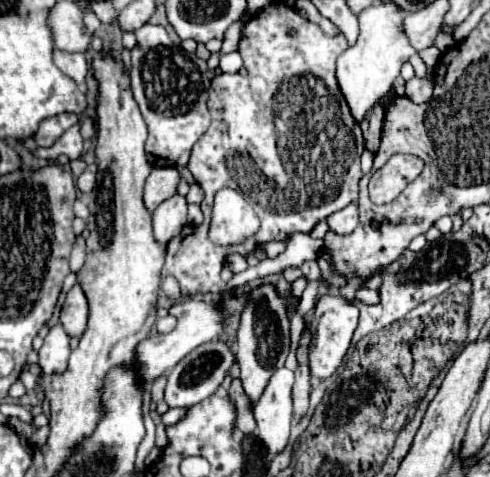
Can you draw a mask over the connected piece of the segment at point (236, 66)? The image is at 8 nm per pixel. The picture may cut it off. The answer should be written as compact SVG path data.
M237 51L221 55L221 59L219 59L219 67L223 69L223 73L237 73L241 69L241 65L243 65L243 61Z

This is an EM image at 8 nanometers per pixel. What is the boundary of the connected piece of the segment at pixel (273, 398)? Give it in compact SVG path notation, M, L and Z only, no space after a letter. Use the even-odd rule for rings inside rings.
M287 367L277 369L253 409L257 421L255 437L265 443L269 453L283 451L289 441L289 421L293 415L293 381L293 371Z

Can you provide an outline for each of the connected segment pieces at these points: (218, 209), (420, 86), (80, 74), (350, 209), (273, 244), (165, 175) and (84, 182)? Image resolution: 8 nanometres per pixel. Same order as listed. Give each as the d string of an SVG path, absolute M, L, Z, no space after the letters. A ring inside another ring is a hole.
M221 189L215 195L209 239L217 245L233 245L255 235L259 217L235 189Z
M427 69L425 77L413 77L411 81L407 81L405 85L405 95L413 101L413 103L427 103L433 95L433 85L431 85L433 77L431 77L431 69Z
M55 49L53 51L53 61L55 65L67 75L71 77L75 83L83 83L85 81L85 75L89 71L89 65L83 57L83 53L67 53L67 51L61 51L61 49Z
M351 203L351 205L347 205L345 209L335 211L333 215L327 217L327 223L329 223L329 227L331 227L335 233L339 233L339 235L351 233L351 231L357 227L357 223L359 223L359 209L357 209L357 205Z
M271 241L259 247L258 250L265 251L269 258L275 258L277 255L284 251L285 246L286 241Z
M155 167L151 171L143 193L145 207L151 215L161 201L165 201L169 195L177 191L177 183L179 183L179 171L175 167Z
M87 165L87 169L79 175L77 187L81 193L89 193L95 187L95 173L97 173L97 165Z

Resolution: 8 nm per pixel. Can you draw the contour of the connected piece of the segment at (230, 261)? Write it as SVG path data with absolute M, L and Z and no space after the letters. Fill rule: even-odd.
M233 253L233 255L227 257L227 267L229 267L233 273L241 273L241 271L247 269L247 259L245 259L243 255Z

